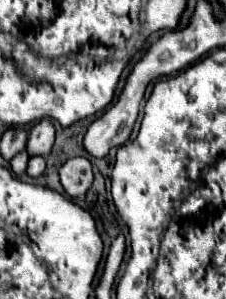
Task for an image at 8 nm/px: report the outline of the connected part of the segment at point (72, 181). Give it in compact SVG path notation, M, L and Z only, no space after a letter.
M73 157L61 167L59 175L65 191L71 197L79 197L85 195L93 183L93 165L87 157Z

